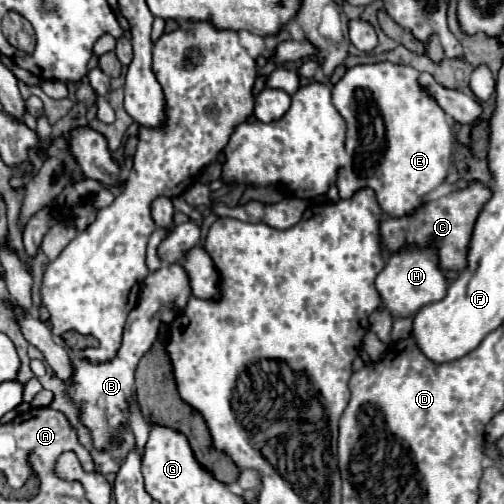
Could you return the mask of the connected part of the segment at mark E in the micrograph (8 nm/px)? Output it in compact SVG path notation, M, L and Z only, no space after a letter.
M377 62L353 66L333 84L333 106L343 118L355 118L347 124L345 138L351 162L345 162L337 172L337 190L343 200L357 190L371 188L387 216L403 218L421 208L423 198L445 180L451 166L453 134L445 112L421 90L417 78L419 72L413 66Z

